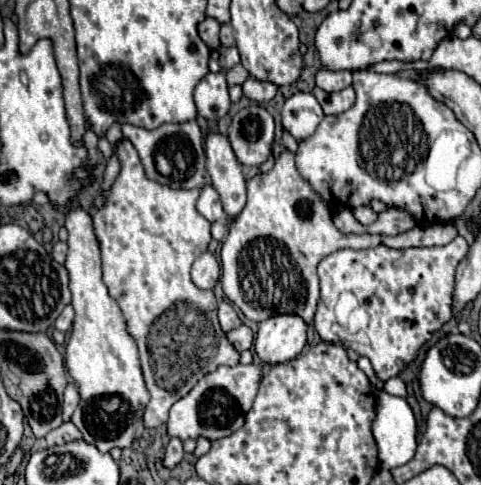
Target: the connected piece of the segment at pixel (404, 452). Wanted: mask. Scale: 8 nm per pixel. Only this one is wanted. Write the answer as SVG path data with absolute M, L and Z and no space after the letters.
M385 391L379 393L377 417L373 421L373 437L379 447L379 461L383 469L395 469L413 459L415 449L417 449L417 425L415 425L413 411L403 397L395 397Z

